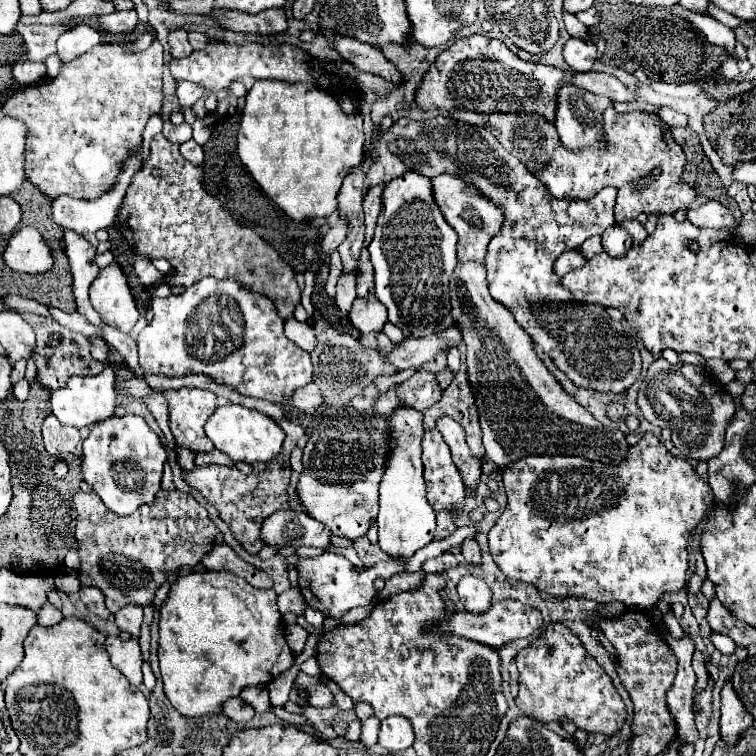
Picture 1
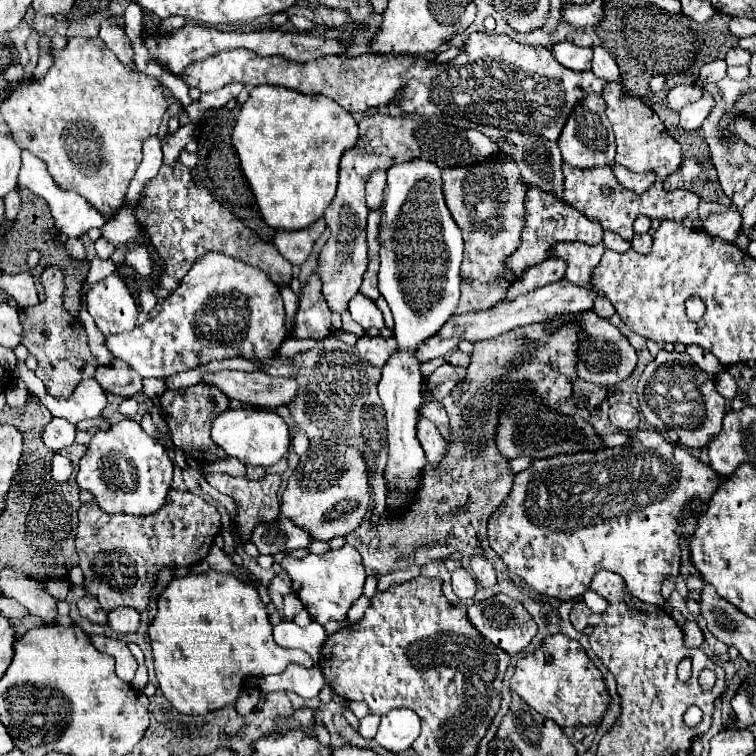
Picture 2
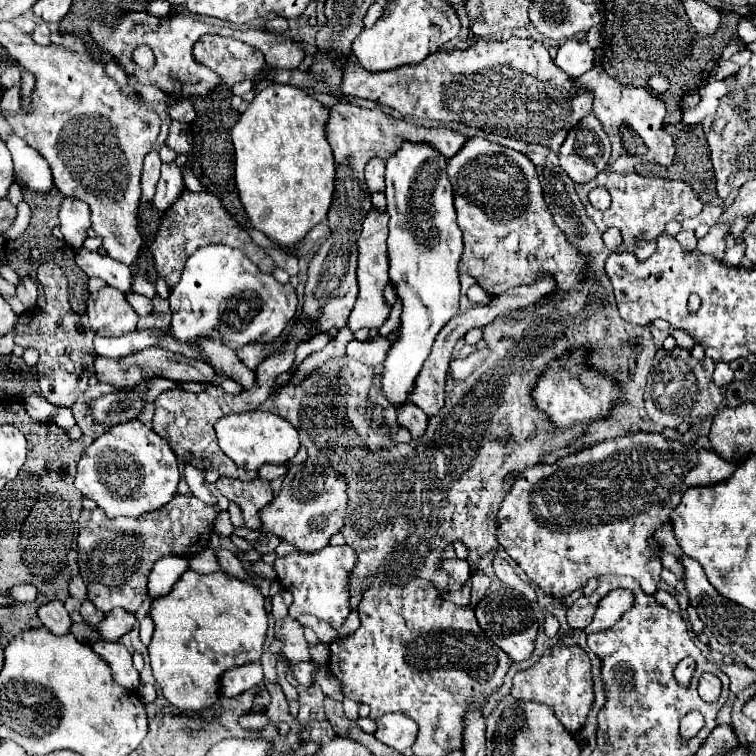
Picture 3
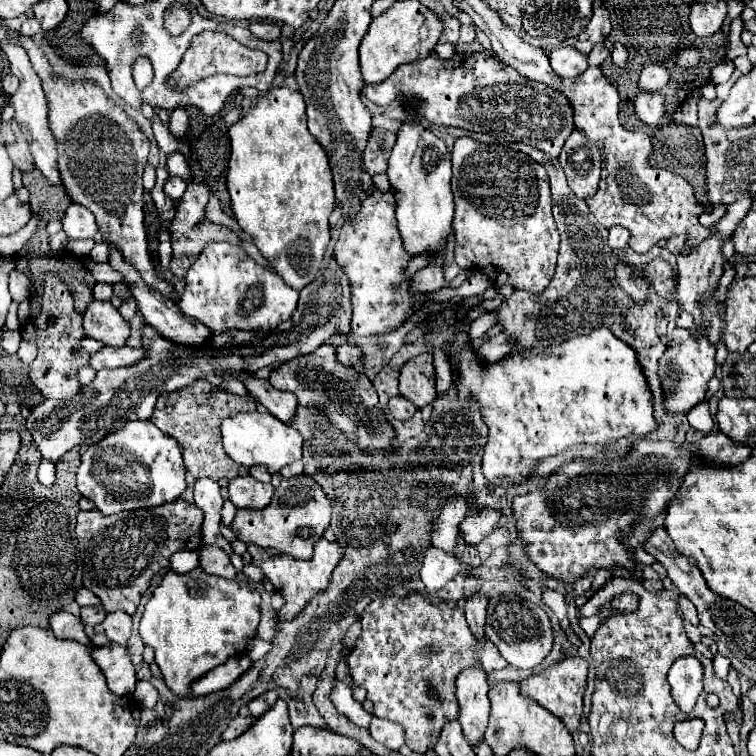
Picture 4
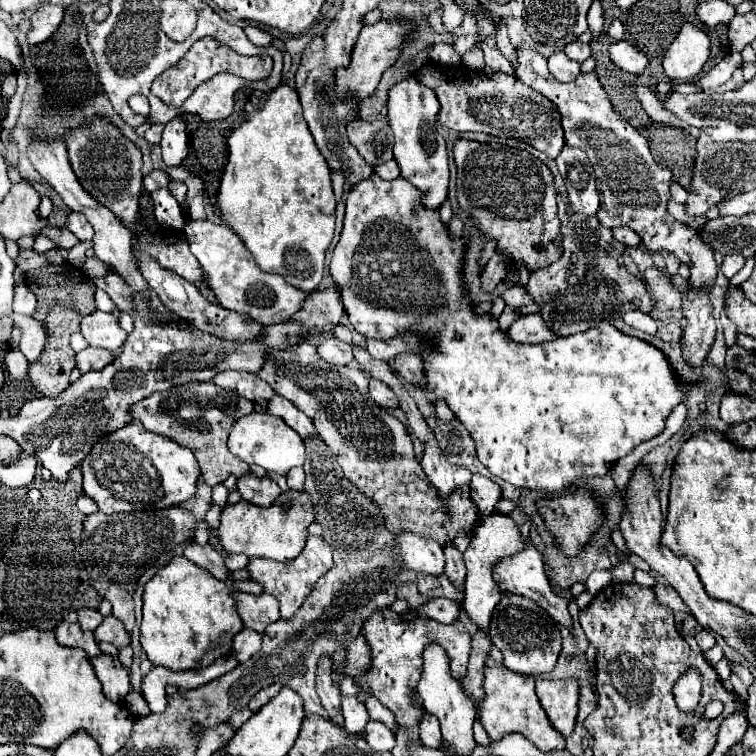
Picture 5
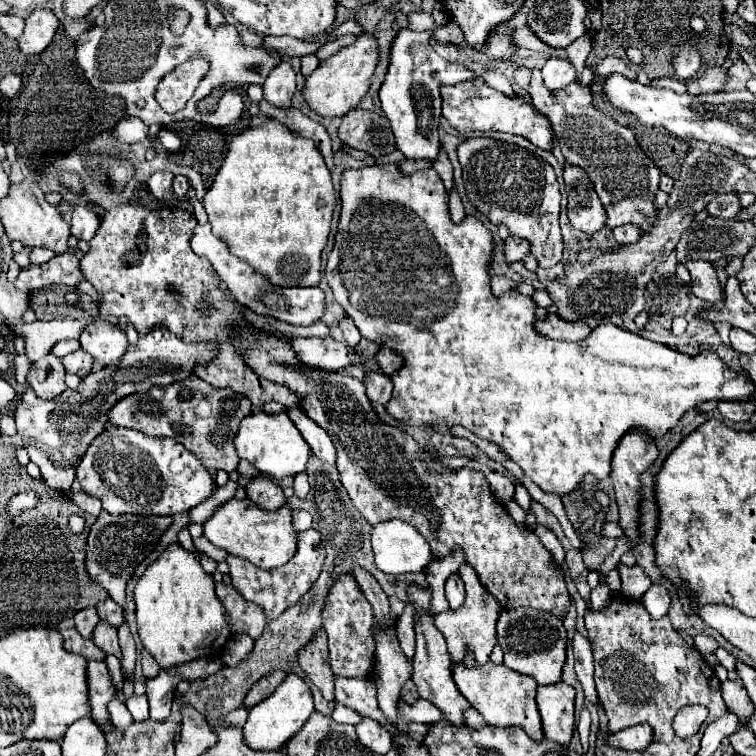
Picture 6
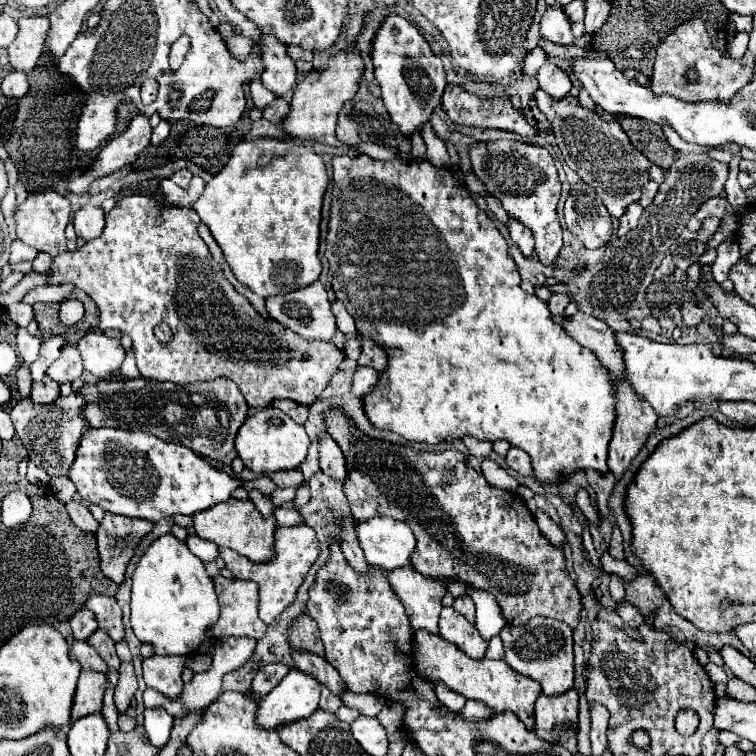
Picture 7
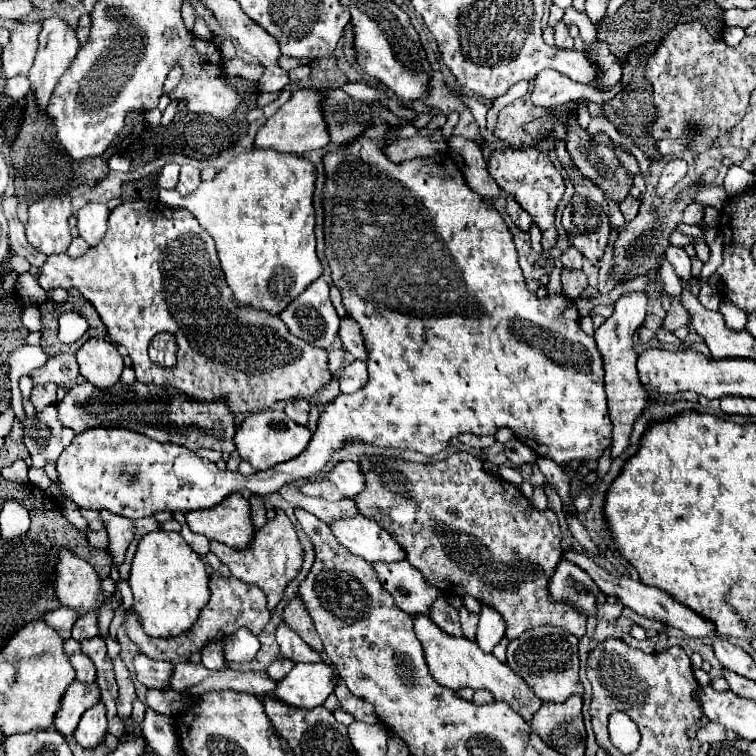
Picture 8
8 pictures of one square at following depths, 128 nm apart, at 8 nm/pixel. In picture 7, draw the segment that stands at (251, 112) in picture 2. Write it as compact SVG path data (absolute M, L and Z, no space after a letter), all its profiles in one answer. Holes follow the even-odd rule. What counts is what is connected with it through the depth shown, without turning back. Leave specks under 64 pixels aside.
M262 36L260 50L264 60L262 84L276 96L282 96L284 92L292 90L296 82L296 66L286 54L286 46L280 40L274 40L272 36ZM254 138L236 144L226 166L206 184L194 206L200 220L210 228L214 240L220 244L234 276L262 298L304 288L316 282L322 272L318 260L318 238L322 200L328 188L326 166L322 156L316 154L308 142L300 142L300 154L288 146L290 140L276 138Z

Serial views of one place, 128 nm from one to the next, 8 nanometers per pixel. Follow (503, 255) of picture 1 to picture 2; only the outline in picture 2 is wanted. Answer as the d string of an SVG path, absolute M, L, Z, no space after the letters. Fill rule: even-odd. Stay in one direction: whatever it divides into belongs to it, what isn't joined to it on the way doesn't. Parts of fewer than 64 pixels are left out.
M376 113L364 116L360 122L358 144L342 156L340 162L340 184L334 200L326 208L326 224L330 228L330 240L322 248L318 256L318 272L324 282L322 294L328 306L342 314L348 308L348 302L362 284L362 276L368 266L368 246L366 246L366 200L364 186L368 176L374 170L388 170L392 164L408 162L408 160L430 160L438 168L466 168L476 166L488 160L496 160L500 152L496 152L494 142L478 130L462 130L456 126L448 126L438 120L412 120L408 116L387 116ZM532 186L532 190L526 192L526 216L524 216L524 228L522 228L522 240L518 250L508 256L506 268L512 272L514 280L520 280L528 268L542 264L552 256L552 248L558 242L584 242L584 244L598 244L602 242L602 226L600 222L592 222L586 214L578 212L570 204L558 200L556 196ZM594 310L588 312L580 312L580 314L564 314L564 316L556 316L552 320L546 320L546 328L544 332L556 332L562 324L578 324L582 328L582 336L578 338L578 362L576 362L576 372L578 378L584 382L592 382L592 384L600 384L600 386L614 386L626 378L630 378L630 374L636 368L638 356L636 350L630 346L630 342L626 340L626 336L612 326L606 318L596 316Z

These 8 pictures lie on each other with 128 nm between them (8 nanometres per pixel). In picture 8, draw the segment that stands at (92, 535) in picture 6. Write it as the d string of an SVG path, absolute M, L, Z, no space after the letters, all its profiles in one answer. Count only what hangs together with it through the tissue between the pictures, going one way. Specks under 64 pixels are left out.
M100 512L100 518L108 532L108 554L112 556L112 562L116 566L120 566L130 542L134 540L134 534L136 534L134 522L124 516L110 514L110 512Z

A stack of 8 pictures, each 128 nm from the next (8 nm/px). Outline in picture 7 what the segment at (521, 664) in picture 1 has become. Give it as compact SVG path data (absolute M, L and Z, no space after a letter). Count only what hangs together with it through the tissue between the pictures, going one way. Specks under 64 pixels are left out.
M570 688L560 696L540 694L536 700L536 730L542 740L576 752L578 692Z

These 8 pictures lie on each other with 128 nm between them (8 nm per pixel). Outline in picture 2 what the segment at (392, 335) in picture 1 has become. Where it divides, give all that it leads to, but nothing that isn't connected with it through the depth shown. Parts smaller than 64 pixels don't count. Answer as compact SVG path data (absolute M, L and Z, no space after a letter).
M380 296L380 298L378 298L378 300L375 301L375 303L383 314L385 327L393 331L394 330L393 316L386 300L384 300L382 296Z

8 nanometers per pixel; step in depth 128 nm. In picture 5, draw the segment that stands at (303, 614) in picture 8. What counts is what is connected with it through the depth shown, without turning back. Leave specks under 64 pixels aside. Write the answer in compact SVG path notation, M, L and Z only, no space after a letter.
M322 656L320 664L318 664L318 676L316 676L316 692L320 696L320 702L322 706L326 708L326 712L330 714L330 720L336 724L336 726L344 726L344 716L342 716L342 708L340 708L340 690L332 684L332 678L330 678L330 672L332 672L332 660L328 656Z

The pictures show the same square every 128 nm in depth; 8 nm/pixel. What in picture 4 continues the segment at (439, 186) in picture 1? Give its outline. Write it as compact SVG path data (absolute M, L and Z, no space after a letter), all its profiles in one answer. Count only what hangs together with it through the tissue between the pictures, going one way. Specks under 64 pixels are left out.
M468 136L456 140L452 150L452 188L454 188L454 256L460 268L476 268L482 272L498 274L494 284L508 282L516 290L528 290L540 294L552 280L558 256L560 236L552 218L552 198L548 188L548 176L542 164L530 156L506 146L488 146Z

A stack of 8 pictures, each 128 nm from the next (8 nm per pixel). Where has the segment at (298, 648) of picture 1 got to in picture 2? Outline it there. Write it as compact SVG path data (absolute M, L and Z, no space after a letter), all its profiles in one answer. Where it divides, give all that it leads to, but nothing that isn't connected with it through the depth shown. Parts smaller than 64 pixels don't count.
M280 622L274 626L274 640L278 646L284 648L300 648L312 656L312 660L318 664L320 660L320 648L326 640L326 632L318 622L310 622L306 628L300 628L294 622Z

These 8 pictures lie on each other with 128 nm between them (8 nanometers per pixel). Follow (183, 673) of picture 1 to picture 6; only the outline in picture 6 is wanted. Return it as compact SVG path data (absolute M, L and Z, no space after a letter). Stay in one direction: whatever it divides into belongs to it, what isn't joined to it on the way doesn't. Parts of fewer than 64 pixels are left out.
M180 544L168 546L144 572L134 588L134 600L140 640L160 668L198 658L216 658L226 650L232 632L226 608L214 592L214 580L202 570L198 558Z

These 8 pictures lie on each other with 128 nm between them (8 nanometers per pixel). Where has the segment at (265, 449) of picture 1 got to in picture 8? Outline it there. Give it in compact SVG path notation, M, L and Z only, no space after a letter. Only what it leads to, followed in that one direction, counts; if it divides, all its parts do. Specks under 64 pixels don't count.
M266 410L266 412L258 412L258 414L248 416L240 424L240 428L234 436L234 444L236 444L236 450L240 452L242 460L246 460L254 470L266 470L266 468L272 468L280 462L286 462L286 460L300 456L306 450L306 444L310 442L310 438L312 438L312 434L306 426L296 424L280 410L274 410L274 412Z

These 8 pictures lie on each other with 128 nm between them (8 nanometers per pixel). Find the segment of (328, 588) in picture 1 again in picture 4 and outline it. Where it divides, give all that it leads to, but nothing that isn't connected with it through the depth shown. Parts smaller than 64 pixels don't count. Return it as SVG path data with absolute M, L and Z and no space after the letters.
M320 540L314 548L314 556L310 560L296 560L292 556L286 556L286 554L280 554L280 556L272 556L272 554L266 554L262 548L258 546L248 546L248 552L252 554L254 558L254 564L260 566L266 574L266 578L274 584L274 588L284 596L286 604L282 606L282 610L278 612L282 620L294 620L302 614L302 610L306 608L308 600L312 600L314 596L322 594L328 584L330 584L330 578L332 578L332 572L334 568L338 566L338 562L344 558L344 548L336 542L328 542L328 540Z

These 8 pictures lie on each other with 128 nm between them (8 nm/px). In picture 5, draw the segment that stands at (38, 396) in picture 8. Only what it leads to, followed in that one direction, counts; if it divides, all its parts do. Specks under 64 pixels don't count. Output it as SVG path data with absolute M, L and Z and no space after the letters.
M54 304L48 310L48 316L44 318L44 328L46 328L46 346L40 354L40 358L36 362L30 364L28 370L28 378L32 380L32 384L36 386L36 390L44 396L58 396L60 392L64 392L70 386L70 372L76 366L76 354L70 348L70 336L74 332L80 330L80 318L72 308L64 306L64 304Z

